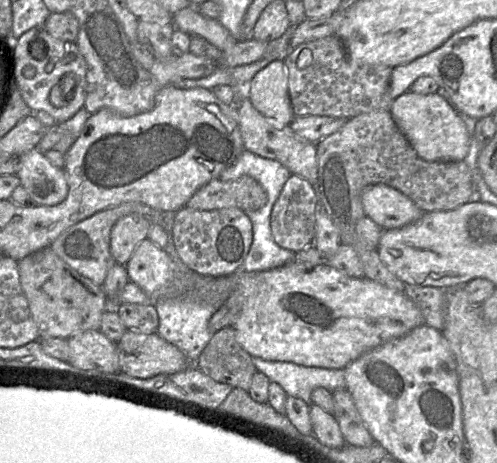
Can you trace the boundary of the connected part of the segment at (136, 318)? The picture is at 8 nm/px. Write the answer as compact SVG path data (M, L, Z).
M122 303L117 306L116 310L128 329L147 334L157 333L159 317L154 303Z

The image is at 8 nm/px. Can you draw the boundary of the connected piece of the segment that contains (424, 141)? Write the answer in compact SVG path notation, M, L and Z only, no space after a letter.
M408 91L392 101L390 112L399 130L423 160L463 161L466 158L471 137L457 111L442 96Z

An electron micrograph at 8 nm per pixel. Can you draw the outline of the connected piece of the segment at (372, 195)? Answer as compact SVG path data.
M386 184L365 187L361 200L366 217L384 229L404 227L424 214L409 197Z

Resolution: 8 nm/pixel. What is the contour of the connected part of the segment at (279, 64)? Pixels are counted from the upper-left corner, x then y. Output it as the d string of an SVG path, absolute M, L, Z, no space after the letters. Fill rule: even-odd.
M284 60L272 61L261 69L247 85L247 97L276 127L289 126L295 118Z

